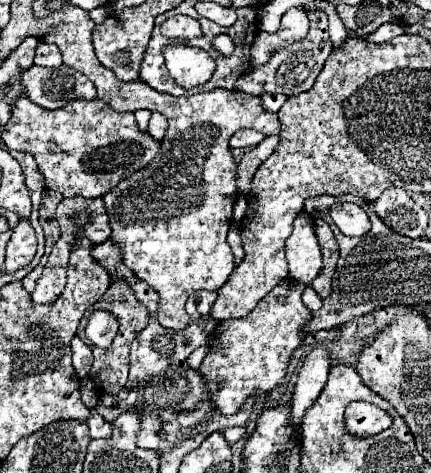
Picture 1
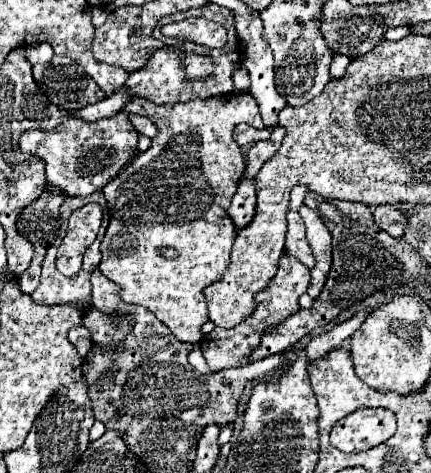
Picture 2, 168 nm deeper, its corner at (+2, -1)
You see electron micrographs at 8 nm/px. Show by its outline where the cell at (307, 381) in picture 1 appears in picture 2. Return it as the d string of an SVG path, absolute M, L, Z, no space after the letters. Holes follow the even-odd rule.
M357 313L355 317L335 325L331 331L313 337L307 345L307 361L313 363L313 361L325 357L327 353L331 353L333 349L337 349L345 339L349 339L353 335L355 329L359 329L359 325L365 321L365 317L367 317L367 313Z

